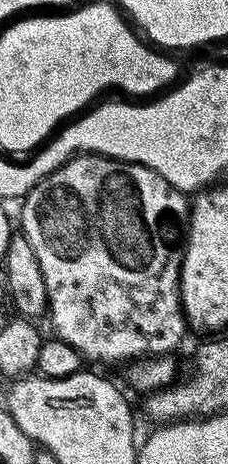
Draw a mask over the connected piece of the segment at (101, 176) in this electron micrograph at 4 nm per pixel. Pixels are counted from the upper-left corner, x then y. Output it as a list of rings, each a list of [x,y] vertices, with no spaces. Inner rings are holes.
[[[80,153],[66,161],[60,169],[55,169],[38,181],[27,196],[22,198],[22,233],[29,239],[29,247],[37,254],[37,263],[41,263],[41,275],[45,275],[49,321],[55,324],[54,336],[59,337],[69,347],[73,347],[88,362],[100,361],[103,365],[115,365],[118,361],[130,363],[141,357],[161,357],[174,354],[175,348],[189,333],[187,318],[183,315],[183,304],[179,298],[179,272],[183,262],[185,230],[189,220],[189,197],[183,190],[173,187],[157,171],[130,161],[118,161],[115,157],[105,157],[102,153]]]

